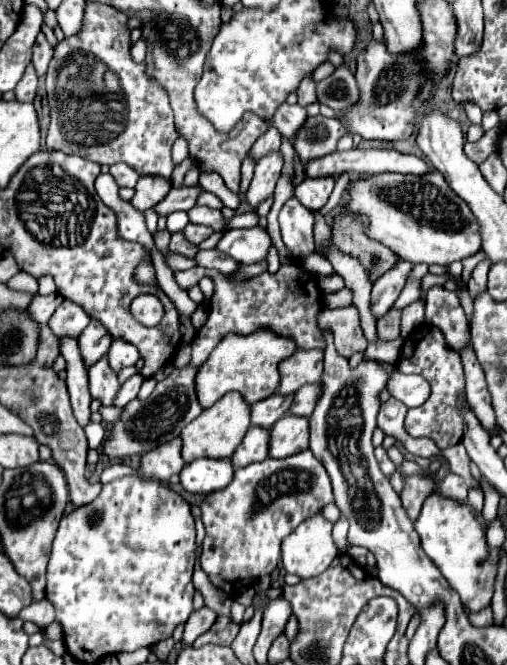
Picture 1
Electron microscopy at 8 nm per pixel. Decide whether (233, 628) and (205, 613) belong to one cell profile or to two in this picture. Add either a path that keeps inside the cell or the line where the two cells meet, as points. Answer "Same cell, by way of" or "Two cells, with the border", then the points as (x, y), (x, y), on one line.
Two cells, with the border (192, 646), (203, 633), (211, 629), (218, 616)

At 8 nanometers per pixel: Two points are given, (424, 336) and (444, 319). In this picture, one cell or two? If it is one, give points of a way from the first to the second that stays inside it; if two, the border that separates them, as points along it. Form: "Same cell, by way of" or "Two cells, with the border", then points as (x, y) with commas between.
Two cells, with the border (426, 324), (438, 327), (438, 330), (441, 330), (442, 334), (445, 336), (446, 346), (449, 346), (450, 350), (455, 350), (458, 352)

